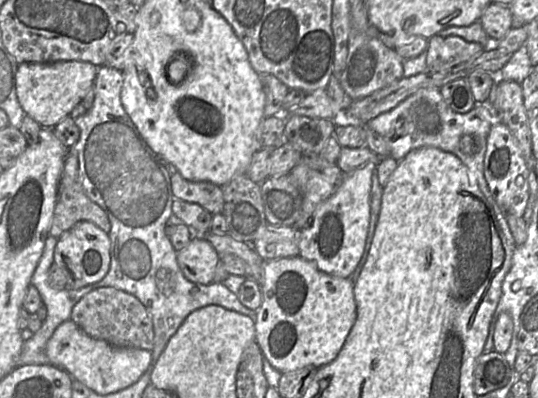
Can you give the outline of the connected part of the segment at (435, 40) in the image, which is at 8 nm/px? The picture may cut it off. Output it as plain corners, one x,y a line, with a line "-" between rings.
434,35
428,39
426,65
429,72
444,72
485,52
476,42
458,36

